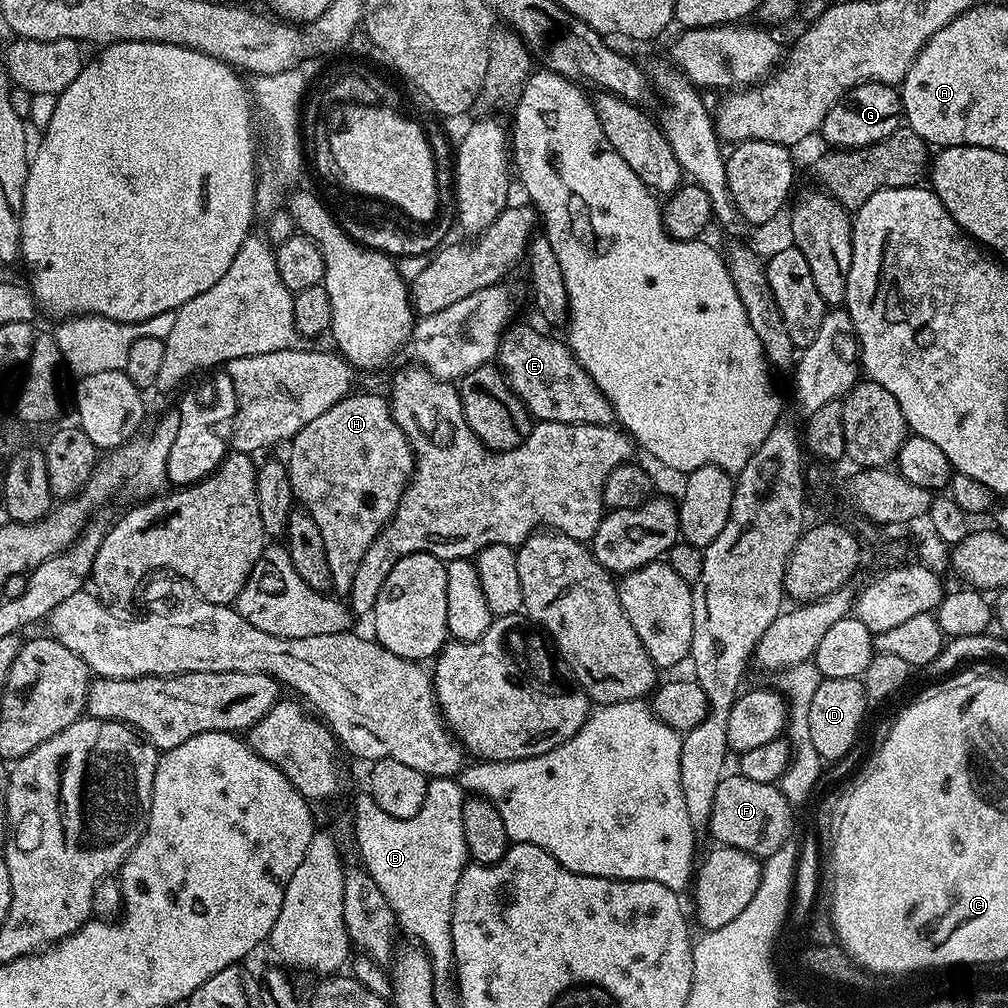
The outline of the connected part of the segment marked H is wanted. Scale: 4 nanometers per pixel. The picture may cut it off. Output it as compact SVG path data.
M358 392L343 396L337 404L330 406L330 410L318 414L314 422L306 422L306 426L291 437L286 455L292 495L299 507L318 522L318 530L322 530L322 539L326 542L326 562L330 562L332 588L344 594L351 593L354 570L358 570L362 554L370 550L370 542L374 542L376 535L390 522L394 510L398 510L398 502L416 467L410 442L392 417L391 403L372 392Z

